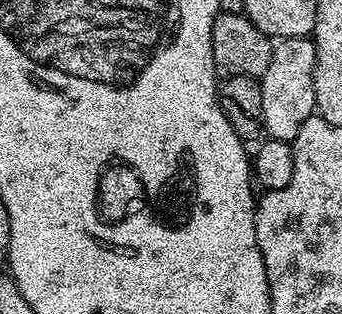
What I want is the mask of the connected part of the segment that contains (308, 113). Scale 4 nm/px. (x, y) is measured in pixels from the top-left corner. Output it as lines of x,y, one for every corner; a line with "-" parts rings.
312,36
282,37
274,44
271,64
260,77
263,91
263,129
274,141
292,142
299,127
314,116
315,103
315,43

